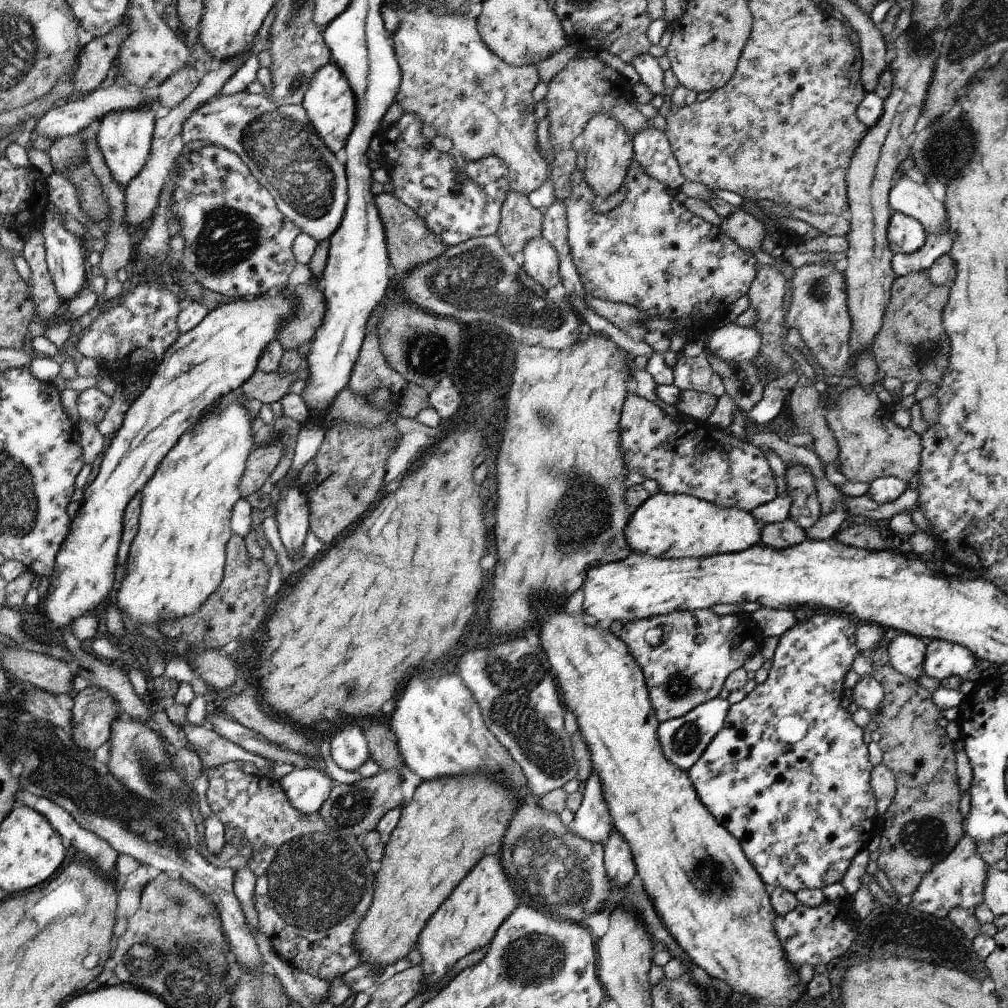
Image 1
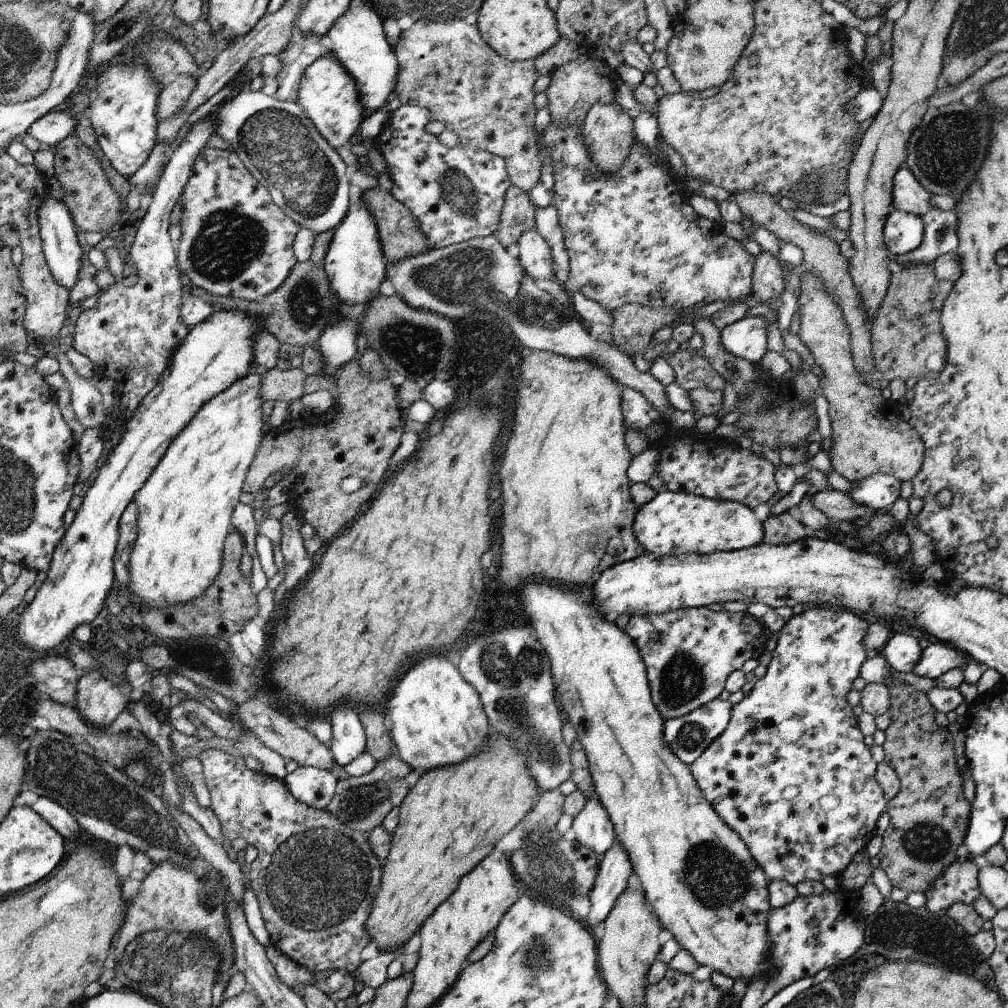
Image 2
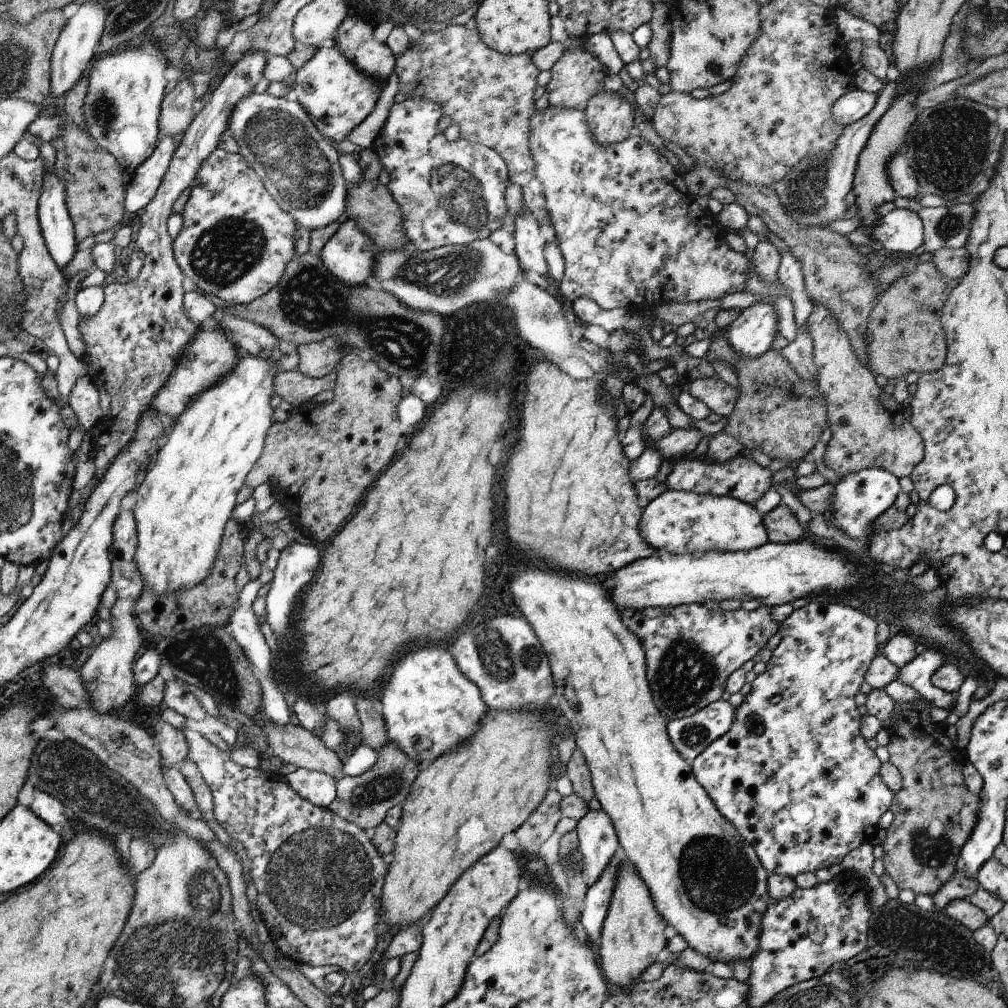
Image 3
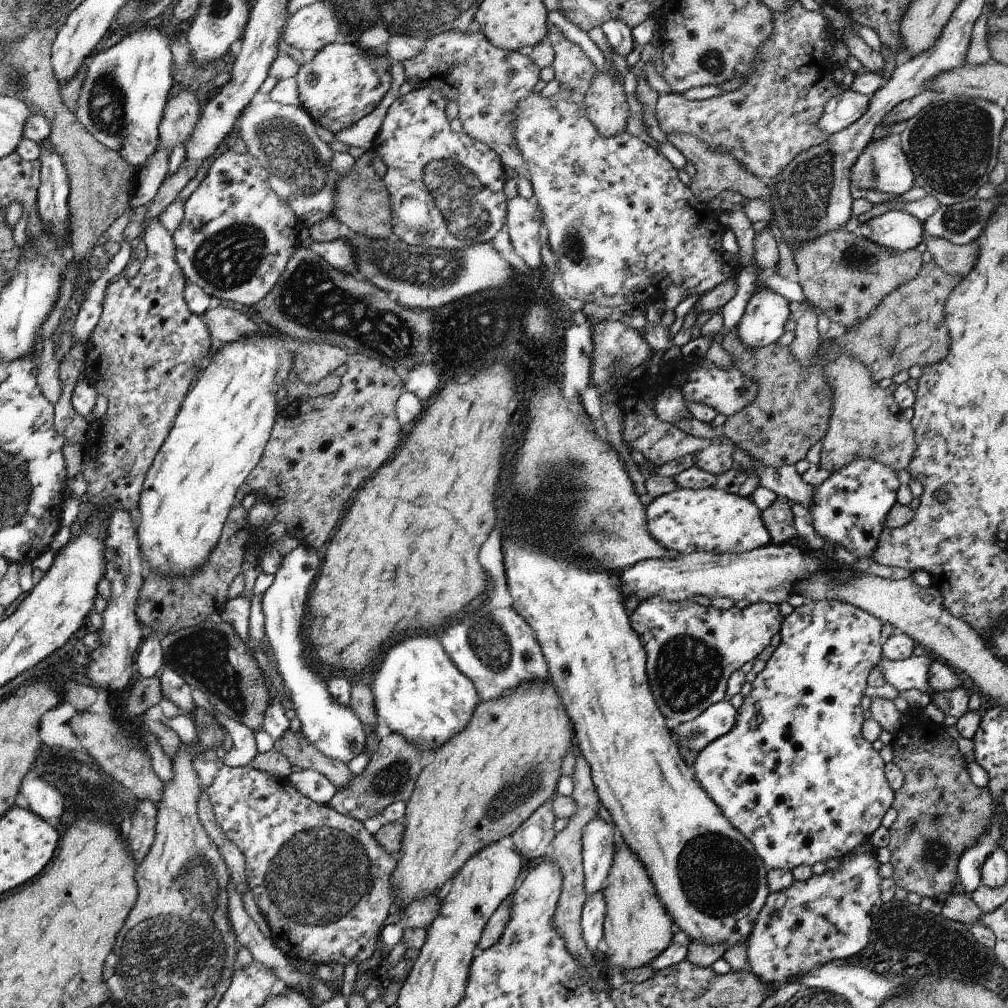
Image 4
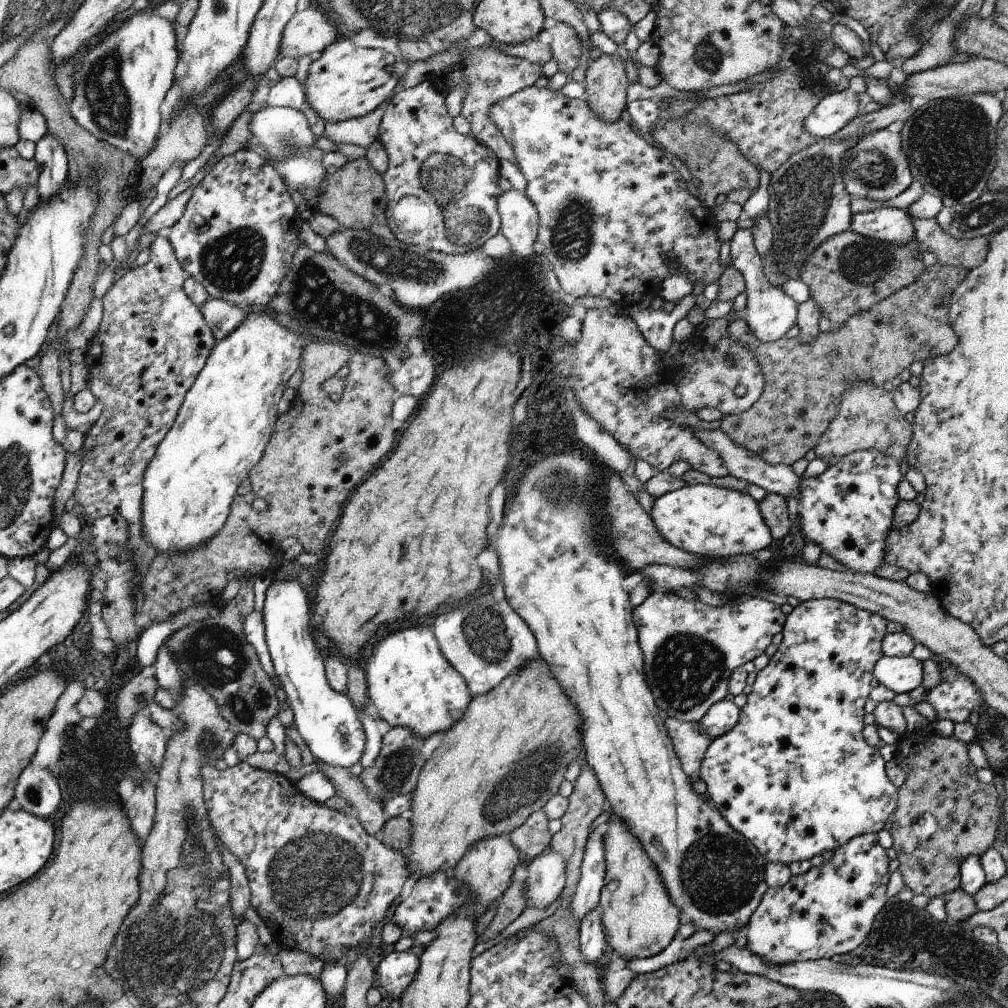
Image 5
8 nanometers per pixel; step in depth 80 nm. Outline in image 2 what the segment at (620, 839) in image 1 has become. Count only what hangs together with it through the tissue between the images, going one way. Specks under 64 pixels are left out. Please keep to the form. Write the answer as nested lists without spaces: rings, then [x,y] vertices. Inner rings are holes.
[[[616,841],[603,854],[599,875],[589,894],[590,913],[582,922],[590,932],[610,914],[616,899],[627,889],[628,878],[634,872],[629,854]]]

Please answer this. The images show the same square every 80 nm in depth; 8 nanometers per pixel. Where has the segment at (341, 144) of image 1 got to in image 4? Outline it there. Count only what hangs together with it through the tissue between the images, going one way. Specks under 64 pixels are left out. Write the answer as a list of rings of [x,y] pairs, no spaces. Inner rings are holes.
[[[346,39],[327,44],[317,52],[312,60],[300,66],[299,71],[295,74],[300,104],[313,115],[322,128],[326,128],[336,135],[342,129],[348,128],[354,123],[360,123],[361,118],[368,116],[370,111],[380,104],[391,85],[390,65],[388,56],[370,55],[368,50],[363,51],[352,42],[347,42]]]

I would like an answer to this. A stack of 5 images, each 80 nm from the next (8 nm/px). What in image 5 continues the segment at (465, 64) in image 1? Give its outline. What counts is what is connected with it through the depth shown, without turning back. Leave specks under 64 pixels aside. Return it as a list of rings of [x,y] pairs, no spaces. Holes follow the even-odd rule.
[[[452,39],[449,41],[453,44],[452,46],[462,48],[466,58],[446,68],[444,72],[438,72],[438,76],[446,78],[446,86],[448,86],[446,92],[467,84],[468,88],[465,90],[461,114],[470,122],[470,134],[473,134],[481,143],[485,143],[487,147],[494,150],[498,158],[517,164],[517,155],[513,146],[507,141],[496,122],[491,119],[491,107],[504,101],[505,98],[512,97],[513,94],[522,89],[536,84],[536,80],[542,76],[542,66],[522,57],[504,54],[494,41],[484,42],[478,46],[472,46],[466,39],[455,43]]]

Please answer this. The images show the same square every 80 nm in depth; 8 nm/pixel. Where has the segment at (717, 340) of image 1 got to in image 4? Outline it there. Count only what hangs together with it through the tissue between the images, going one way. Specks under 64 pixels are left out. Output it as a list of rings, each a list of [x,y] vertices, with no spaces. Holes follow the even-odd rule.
[[[768,289],[751,296],[745,312],[735,326],[739,341],[749,349],[761,349],[776,343],[784,334],[790,313],[797,312],[794,304]]]

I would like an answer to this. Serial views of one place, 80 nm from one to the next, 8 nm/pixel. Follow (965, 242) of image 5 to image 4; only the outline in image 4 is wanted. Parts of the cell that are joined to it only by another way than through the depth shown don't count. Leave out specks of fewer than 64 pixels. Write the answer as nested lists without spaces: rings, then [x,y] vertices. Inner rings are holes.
[[[924,230],[922,246],[933,255],[933,261],[944,272],[951,275],[960,275],[961,277],[972,270],[974,262],[976,262],[976,256],[978,256],[976,241],[965,245],[955,245],[950,241],[931,237]]]

